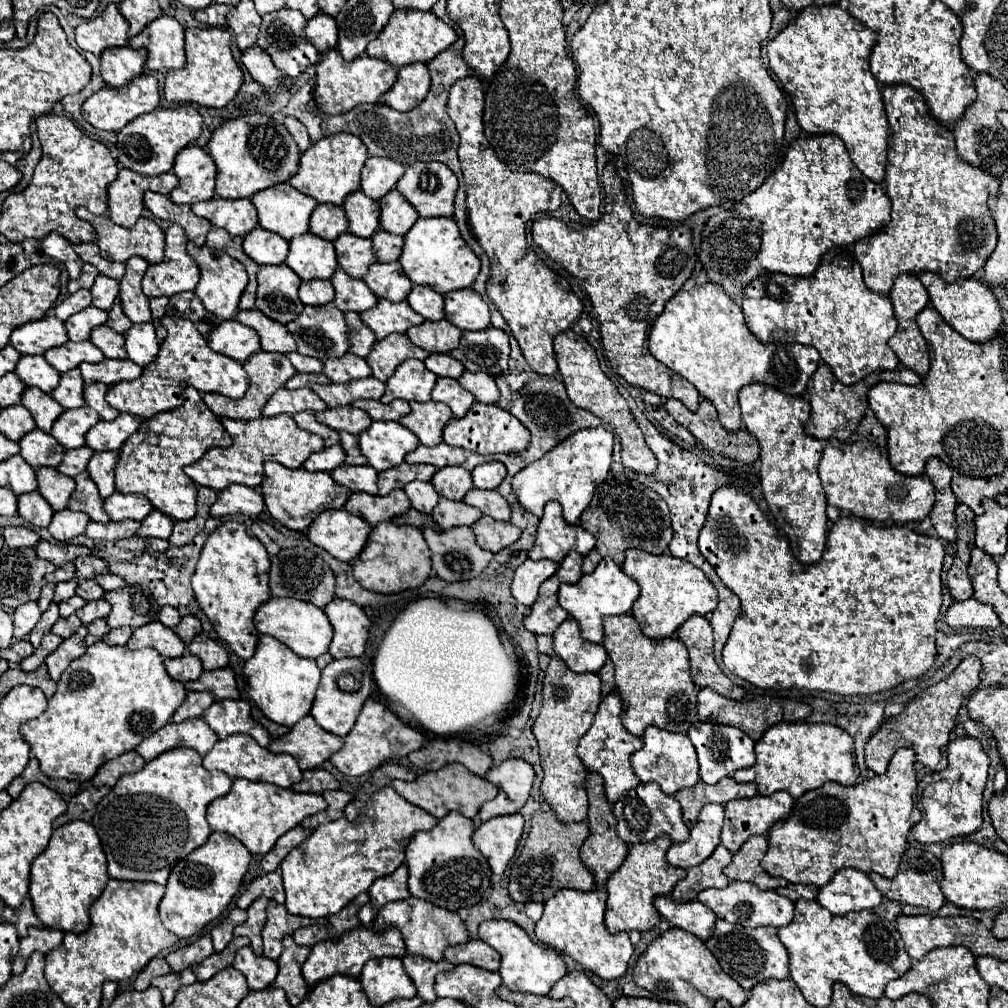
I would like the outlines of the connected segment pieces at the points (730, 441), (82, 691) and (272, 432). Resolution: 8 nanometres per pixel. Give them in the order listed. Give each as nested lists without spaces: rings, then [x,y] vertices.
[[[667,399],[665,401],[665,409],[667,409],[667,413],[673,419],[677,419],[681,425],[685,425],[695,435],[695,439],[699,439],[707,449],[717,451],[717,453],[721,453],[721,455],[725,455],[729,459],[737,459],[741,463],[755,463],[757,461],[757,457],[759,457],[759,443],[757,443],[757,439],[753,435],[749,435],[745,427],[741,427],[737,431],[725,431],[721,427],[719,419],[717,419],[717,411],[715,411],[715,407],[713,407],[711,401],[703,399],[699,403],[699,409],[693,413],[679,399]]]
[[[97,641],[95,645],[87,647],[81,659],[75,659],[65,669],[57,683],[55,695],[49,699],[47,711],[37,719],[25,721],[21,725],[21,733],[31,745],[31,753],[39,759],[41,771],[47,777],[83,783],[93,779],[103,763],[135,749],[143,739],[167,725],[171,715],[185,701],[185,697],[185,687],[169,677],[163,659],[155,649],[131,651],[129,647],[107,645],[103,641]]]
[[[277,415],[277,417],[261,417],[253,421],[235,421],[235,419],[223,419],[225,431],[233,437],[233,445],[227,449],[215,447],[207,451],[199,461],[185,467],[185,473],[203,487],[211,487],[215,491],[227,489],[231,483],[241,483],[247,487],[259,487],[263,479],[263,463],[265,461],[277,461],[289,469],[299,469],[303,461],[311,455],[321,451],[323,439],[315,433],[309,433],[293,421],[291,415]]]

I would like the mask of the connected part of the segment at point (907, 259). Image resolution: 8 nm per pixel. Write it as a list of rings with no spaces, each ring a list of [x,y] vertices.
[[[885,85],[881,89],[885,115],[889,121],[889,149],[887,149],[887,169],[885,169],[885,189],[891,197],[893,211],[891,223],[881,231],[863,237],[855,243],[855,259],[863,267],[863,281],[875,293],[889,293],[893,281],[901,273],[935,271],[947,283],[959,277],[973,277],[977,269],[985,265],[997,243],[997,229],[987,207],[989,195],[997,193],[997,177],[985,173],[961,161],[955,149],[955,137],[951,129],[929,113],[925,97],[907,85]]]

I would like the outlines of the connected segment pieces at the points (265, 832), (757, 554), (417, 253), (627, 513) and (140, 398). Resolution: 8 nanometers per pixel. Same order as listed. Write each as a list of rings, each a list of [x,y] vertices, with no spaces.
[[[235,779],[227,795],[215,799],[207,807],[207,821],[213,831],[223,831],[237,837],[251,853],[269,853],[277,839],[299,825],[305,817],[325,811],[325,799],[317,793],[295,793],[293,789],[275,787],[271,783],[257,783],[249,779]]]
[[[725,485],[721,489],[715,489],[711,503],[709,503],[709,513],[705,519],[705,525],[699,533],[699,551],[701,555],[715,567],[719,579],[741,599],[741,615],[735,619],[735,625],[731,629],[731,635],[723,647],[723,663],[725,667],[735,673],[737,677],[763,687],[763,689],[817,689],[817,691],[831,691],[839,695],[871,695],[879,693],[885,689],[891,689],[907,679],[915,679],[923,675],[935,661],[935,633],[937,633],[937,619],[939,619],[939,609],[941,609],[941,567],[943,567],[943,557],[945,557],[945,547],[939,539],[927,537],[921,533],[915,533],[907,525],[893,525],[893,527],[873,527],[865,519],[845,515],[839,517],[829,535],[827,543],[823,549],[823,557],[819,563],[805,565],[797,561],[797,557],[791,553],[789,539],[769,523],[767,515],[757,507],[753,497],[745,493],[737,485]]]
[[[451,217],[419,219],[405,235],[405,247],[399,257],[399,263],[405,275],[415,285],[427,285],[441,295],[449,291],[457,291],[461,287],[471,287],[481,267],[479,257],[463,241],[457,223]]]
[[[611,477],[595,489],[593,497],[601,499],[597,501],[593,499],[591,505],[583,511],[579,521],[581,527],[593,533],[597,539],[595,549],[585,555],[583,573],[591,573],[603,557],[611,557],[617,565],[623,565],[623,555],[627,547],[637,547],[653,555],[661,555],[667,549],[673,531],[671,531],[669,509],[665,501],[659,497],[659,493],[655,493],[653,489],[649,489],[639,481]]]
[[[163,317],[167,339],[161,343],[159,355],[153,365],[143,369],[143,375],[135,381],[123,381],[109,387],[107,403],[121,413],[131,413],[141,419],[151,419],[161,411],[173,411],[183,405],[183,389],[195,387],[199,393],[221,393],[229,399],[241,399],[249,387],[249,377],[239,361],[215,353],[209,349],[197,327],[179,317]]]

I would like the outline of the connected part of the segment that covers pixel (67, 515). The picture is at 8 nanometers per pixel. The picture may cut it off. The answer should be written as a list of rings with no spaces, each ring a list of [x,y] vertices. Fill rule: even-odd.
[[[63,509],[63,511],[57,511],[53,515],[53,521],[49,525],[49,533],[57,541],[69,541],[69,539],[73,539],[77,535],[83,535],[89,521],[91,519],[85,513]]]

